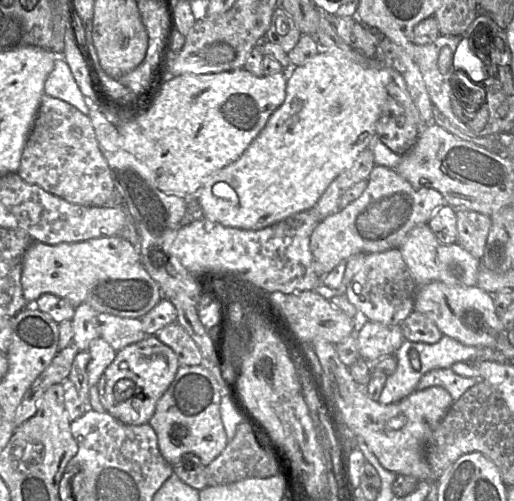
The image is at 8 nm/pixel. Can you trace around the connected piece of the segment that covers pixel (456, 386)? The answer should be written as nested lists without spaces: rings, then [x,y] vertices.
[[[450,368],[433,369],[422,376],[415,390],[423,390],[432,386],[440,386],[446,389],[453,401],[457,401],[468,389],[482,380],[480,377],[463,377]]]

